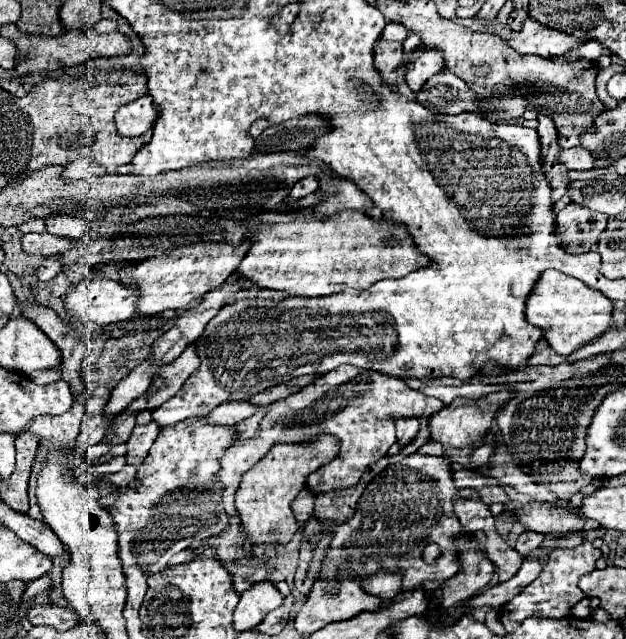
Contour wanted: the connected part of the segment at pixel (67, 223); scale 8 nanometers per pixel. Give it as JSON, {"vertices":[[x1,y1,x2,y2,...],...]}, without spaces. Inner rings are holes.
{"vertices":[[67,215,49,217,45,223,47,223,47,233,57,235,57,237,69,237,73,241,81,239,85,233,85,227,87,227,85,219,75,219,75,217,67,217]]}

